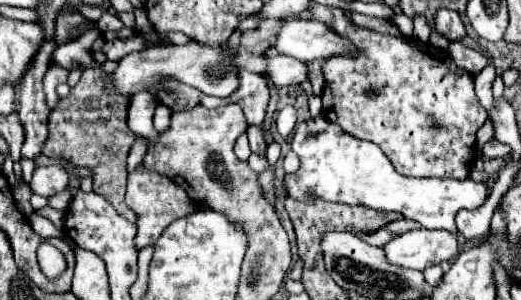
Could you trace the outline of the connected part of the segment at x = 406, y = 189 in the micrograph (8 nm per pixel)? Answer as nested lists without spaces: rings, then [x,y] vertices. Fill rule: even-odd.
[[[321,115],[311,117],[295,127],[291,149],[299,155],[301,167],[295,173],[285,175],[285,187],[287,195],[297,201],[325,199],[347,205],[365,205],[379,211],[397,211],[405,219],[417,221],[425,229],[445,229],[457,233],[457,211],[475,209],[489,195],[489,187],[485,183],[475,183],[471,179],[457,181],[403,177],[395,171],[381,147],[341,131],[341,127],[333,125]],[[307,139],[313,139],[313,143],[307,143]]]

